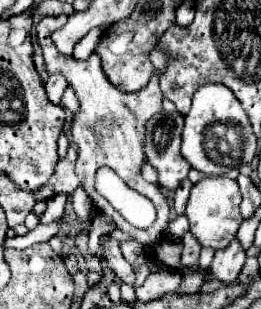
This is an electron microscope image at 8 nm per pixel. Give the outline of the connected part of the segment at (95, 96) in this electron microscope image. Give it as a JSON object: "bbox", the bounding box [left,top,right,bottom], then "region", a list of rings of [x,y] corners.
{"bbox":[44,46,168,196],"region":[[[158,46],[154,47],[150,52],[150,61],[156,67],[156,74],[151,77],[146,88],[132,92],[132,94],[124,94],[120,92],[116,86],[112,86],[108,82],[108,78],[102,72],[100,66],[100,58],[98,56],[90,56],[84,62],[76,62],[76,60],[68,60],[68,58],[60,58],[60,54],[56,54],[56,50],[44,50],[44,62],[48,66],[48,72],[52,72],[52,64],[66,76],[66,80],[74,86],[74,92],[78,94],[80,100],[80,112],[74,114],[72,120],[72,140],[78,146],[78,162],[76,162],[76,174],[78,178],[84,180],[84,190],[94,196],[92,192],[92,176],[96,174],[98,168],[108,166],[112,168],[128,186],[136,188],[136,182],[142,182],[140,178],[140,168],[144,164],[144,124],[156,114],[162,112],[162,94],[158,88],[158,76],[161,76],[168,65],[168,56]]]}

